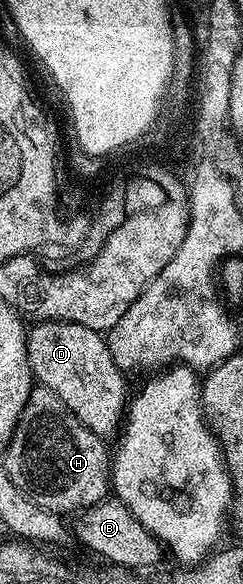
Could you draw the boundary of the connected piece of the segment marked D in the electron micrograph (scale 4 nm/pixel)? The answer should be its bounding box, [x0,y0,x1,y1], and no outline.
[26,319,130,437]

